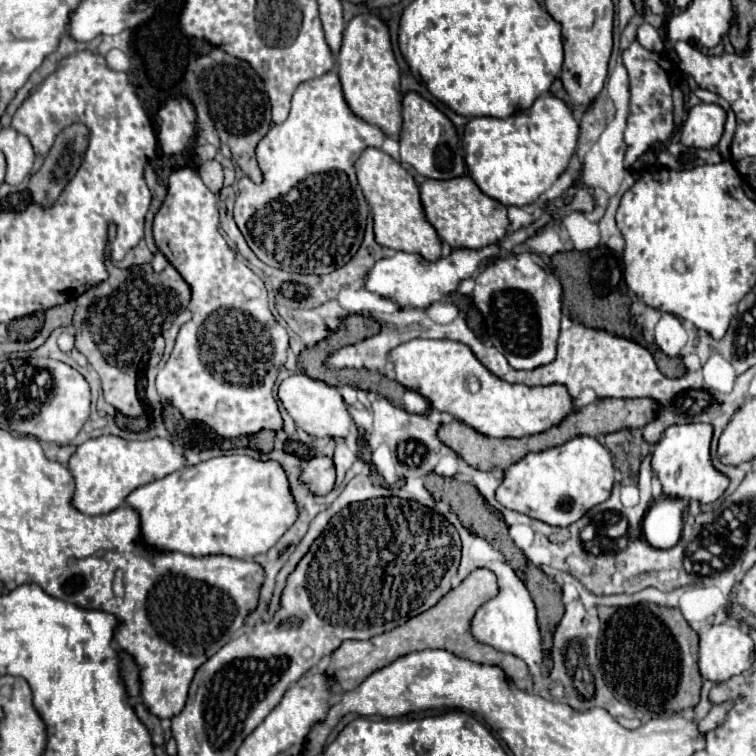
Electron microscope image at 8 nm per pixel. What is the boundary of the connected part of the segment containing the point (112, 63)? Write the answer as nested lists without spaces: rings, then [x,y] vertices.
[[[110,50],[106,54],[106,62],[112,70],[122,70],[126,72],[130,68],[130,62],[128,62],[128,56],[122,52],[122,50]]]

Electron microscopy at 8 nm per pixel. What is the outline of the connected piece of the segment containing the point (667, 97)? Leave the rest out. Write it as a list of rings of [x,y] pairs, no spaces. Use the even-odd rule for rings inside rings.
[[[636,40],[622,52],[622,62],[630,82],[630,106],[626,118],[626,156],[624,164],[630,168],[654,142],[664,142],[674,132],[672,120],[672,74],[674,68],[656,52],[648,52]]]

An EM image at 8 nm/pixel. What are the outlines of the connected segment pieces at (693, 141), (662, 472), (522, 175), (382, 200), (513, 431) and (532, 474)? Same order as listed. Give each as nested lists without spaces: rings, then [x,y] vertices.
[[[698,104],[694,106],[680,130],[680,142],[692,148],[710,150],[718,144],[724,132],[726,112],[718,104]]]
[[[710,424],[670,426],[662,432],[660,440],[652,448],[652,472],[660,480],[662,494],[666,498],[680,498],[684,502],[696,500],[698,504],[706,506],[716,502],[724,494],[730,480],[712,466],[710,440],[712,440]]]
[[[542,94],[536,102],[508,118],[472,118],[462,136],[466,166],[476,186],[504,206],[526,206],[544,194],[566,170],[576,150],[578,122],[566,102]]]
[[[366,148],[362,156],[356,160],[356,174],[358,174],[358,184],[364,192],[364,198],[372,210],[374,216],[374,238],[380,246],[392,248],[392,250],[402,250],[410,254],[418,254],[424,260],[432,262],[440,258],[440,238],[436,230],[428,224],[422,204],[420,204],[420,192],[410,176],[410,172],[392,156],[384,154],[378,148]]]
[[[416,338],[392,348],[388,360],[394,364],[398,384],[422,394],[434,410],[452,414],[484,436],[522,438],[538,434],[560,424],[560,420],[574,410],[564,386],[528,388],[524,384],[508,384],[488,372],[472,350],[460,342]]]
[[[576,436],[556,448],[530,452],[504,472],[496,500],[514,512],[526,514],[550,526],[570,526],[590,508],[608,500],[614,484],[612,454],[596,438]]]

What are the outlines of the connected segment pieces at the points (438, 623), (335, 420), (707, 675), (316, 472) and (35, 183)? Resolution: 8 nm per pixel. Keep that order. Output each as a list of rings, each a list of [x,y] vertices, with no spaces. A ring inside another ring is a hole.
[[[474,570],[470,576],[466,576],[460,586],[452,588],[452,592],[448,592],[448,596],[440,598],[440,604],[432,606],[428,612],[422,612],[420,616],[414,616],[412,620],[408,620],[408,624],[402,624],[400,628],[394,628],[390,632],[384,632],[380,636],[374,636],[370,640],[346,640],[340,648],[336,648],[336,652],[332,654],[330,666],[326,668],[326,674],[334,680],[334,684],[340,684],[344,692],[354,690],[356,686],[360,686],[372,672],[392,664],[396,658],[406,656],[410,652],[416,650],[448,650],[454,656],[460,658],[468,658],[472,662],[478,664],[492,664],[504,670],[504,674],[516,684],[516,688],[530,692],[532,690],[532,680],[528,674],[528,666],[512,656],[512,654],[504,654],[494,650],[492,646],[480,644],[478,640],[474,640],[474,636],[470,634],[470,620],[474,616],[474,612],[488,602],[490,598],[494,598],[498,594],[498,584],[496,584],[496,576],[490,570]]]
[[[296,374],[296,376],[286,378],[280,384],[278,396],[280,396],[280,402],[284,404],[284,408],[288,410],[288,414],[292,416],[292,420],[296,422],[296,426],[302,428],[304,432],[308,432],[310,436],[316,436],[316,438],[324,438],[324,436],[346,438],[350,434],[350,428],[352,428],[354,422],[350,418],[350,412],[348,412],[344,400],[342,400],[338,388],[328,386],[320,380],[312,380],[304,374]]]
[[[716,624],[710,626],[708,630],[700,632],[700,650],[698,650],[698,666],[700,666],[700,676],[704,680],[710,680],[714,684],[724,682],[732,676],[738,676],[746,672],[754,662],[754,642],[748,636],[748,632],[730,626],[730,624]]]
[[[326,456],[312,458],[300,474],[300,480],[308,486],[310,494],[316,494],[316,496],[328,494],[334,488],[334,478],[336,478],[334,464]]]
[[[72,124],[72,126],[64,128],[58,134],[58,138],[56,138],[54,146],[50,148],[50,152],[48,152],[42,168],[36,174],[32,174],[32,178],[30,178],[28,190],[32,194],[32,202],[34,204],[38,204],[40,208],[50,208],[56,202],[56,198],[60,196],[60,192],[64,190],[64,186],[70,182],[70,178],[80,168],[80,162],[84,158],[86,148],[88,148],[88,128],[84,124]]]

